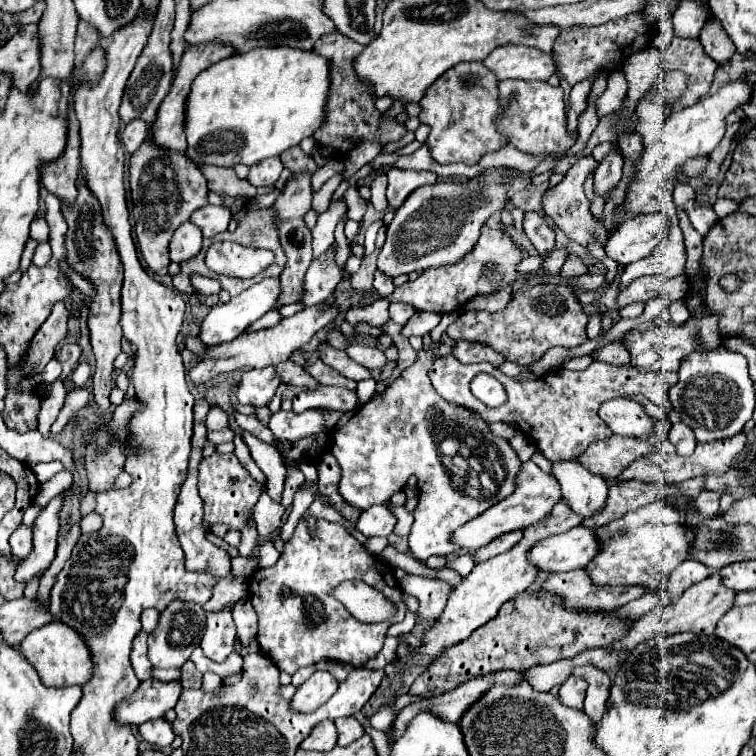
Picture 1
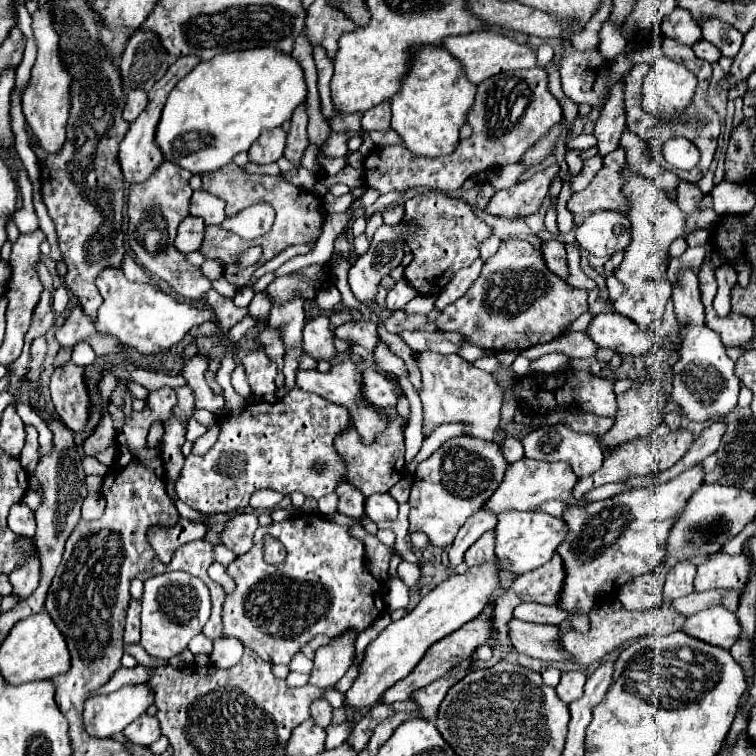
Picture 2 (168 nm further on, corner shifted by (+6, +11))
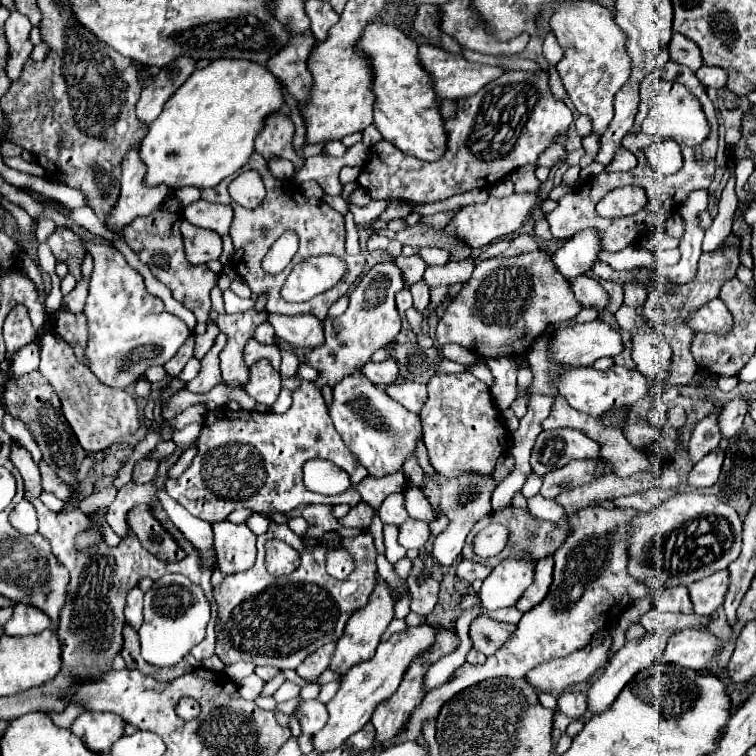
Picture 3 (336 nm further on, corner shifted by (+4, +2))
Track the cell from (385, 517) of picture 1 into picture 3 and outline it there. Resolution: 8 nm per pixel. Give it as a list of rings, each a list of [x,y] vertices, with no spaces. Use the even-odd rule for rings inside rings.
[[[392,493],[384,499],[380,505],[380,519],[382,523],[392,523],[392,525],[402,525],[408,521],[408,513],[404,507],[404,493]]]

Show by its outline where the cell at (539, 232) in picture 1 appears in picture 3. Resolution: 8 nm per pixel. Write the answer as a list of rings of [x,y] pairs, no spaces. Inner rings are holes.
[[[580,275],[580,277],[572,279],[570,285],[582,307],[594,307],[598,313],[602,313],[608,307],[610,295],[604,291],[604,287],[598,281],[594,281],[586,275]]]

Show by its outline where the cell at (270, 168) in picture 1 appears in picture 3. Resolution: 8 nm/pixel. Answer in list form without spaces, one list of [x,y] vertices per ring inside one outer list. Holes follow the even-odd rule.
[[[278,111],[268,115],[268,125],[264,125],[264,129],[256,137],[256,151],[266,161],[274,155],[290,159],[294,164],[294,171],[297,171],[304,164],[304,160],[296,155],[296,151],[292,147],[294,133],[290,129],[294,129],[294,123],[290,121],[290,117],[282,115]]]

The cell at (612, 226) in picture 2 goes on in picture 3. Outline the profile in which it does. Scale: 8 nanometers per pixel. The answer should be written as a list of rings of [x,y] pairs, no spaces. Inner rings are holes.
[[[586,229],[578,235],[574,235],[570,241],[566,241],[552,255],[552,263],[564,279],[574,279],[574,277],[590,271],[592,263],[598,259],[598,253],[602,249],[604,247],[600,243],[600,237],[592,229]]]

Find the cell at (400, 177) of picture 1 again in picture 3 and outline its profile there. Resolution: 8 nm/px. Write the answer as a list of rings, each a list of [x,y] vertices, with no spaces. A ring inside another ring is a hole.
[[[504,69],[496,81],[490,81],[472,97],[464,97],[456,101],[456,115],[452,119],[444,119],[444,131],[448,133],[448,145],[444,157],[440,157],[434,163],[420,161],[416,157],[408,157],[406,153],[400,153],[394,145],[388,141],[380,141],[372,145],[370,157],[366,165],[362,167],[362,173],[358,175],[356,183],[372,197],[372,199],[404,199],[412,203],[434,203],[448,199],[456,193],[468,191],[468,189],[488,189],[496,181],[502,181],[506,175],[510,175],[514,169],[536,163],[540,153],[544,153],[554,141],[556,135],[566,133],[570,123],[574,121],[572,111],[558,101],[548,85],[548,71],[512,71]]]

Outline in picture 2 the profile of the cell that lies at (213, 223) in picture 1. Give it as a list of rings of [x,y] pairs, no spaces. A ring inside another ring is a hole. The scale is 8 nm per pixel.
[[[196,190],[194,196],[190,198],[190,214],[200,216],[206,226],[224,222],[224,218],[226,218],[224,206],[226,206],[224,200],[216,198],[204,190]]]

